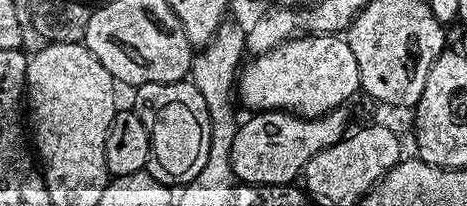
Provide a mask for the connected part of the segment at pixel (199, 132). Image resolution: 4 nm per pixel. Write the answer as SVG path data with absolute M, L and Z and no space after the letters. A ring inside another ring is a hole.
M190 81L145 83L134 92L133 110L138 112L150 134L150 177L171 189L181 188L196 178L208 159L209 115L204 98Z

